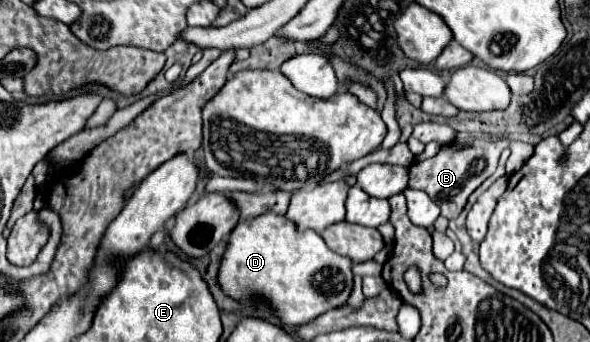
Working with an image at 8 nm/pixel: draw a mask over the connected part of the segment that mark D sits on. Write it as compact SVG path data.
M262 214L240 220L232 230L220 260L218 284L232 300L244 306L264 302L282 324L300 326L346 304L352 290L352 262L332 252L314 230L298 232L286 216Z

